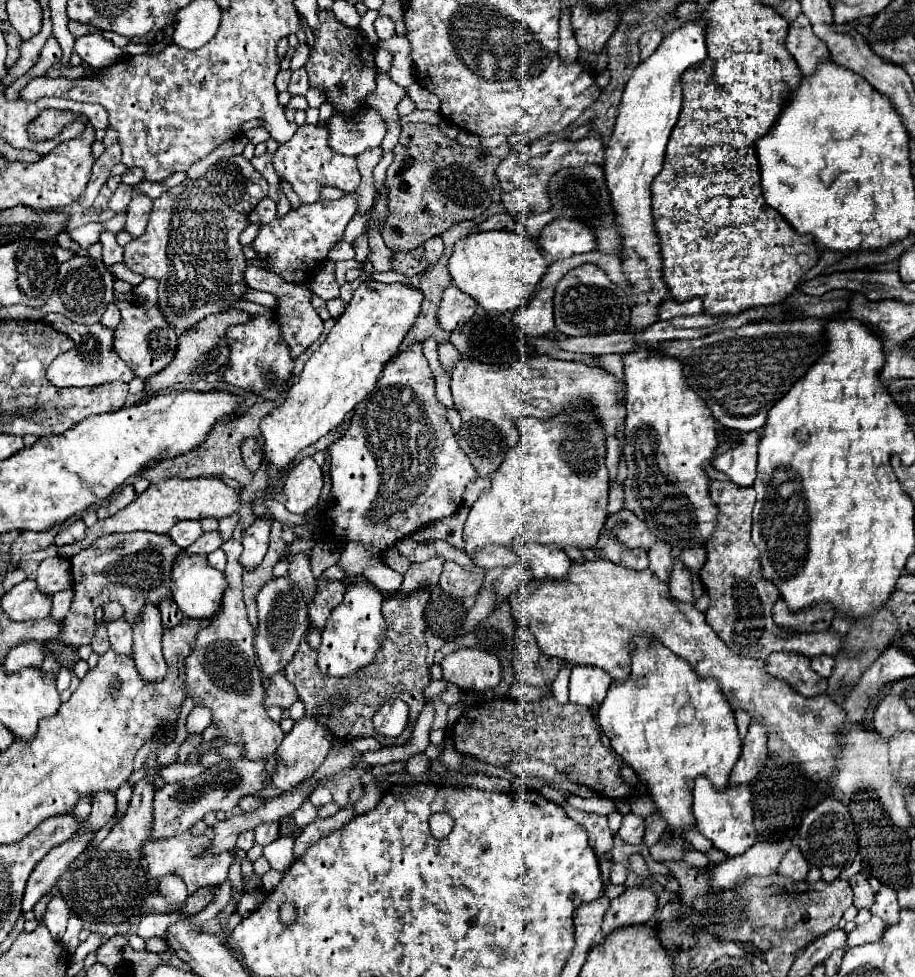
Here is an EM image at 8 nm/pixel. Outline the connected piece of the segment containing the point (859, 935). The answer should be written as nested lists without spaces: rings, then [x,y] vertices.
[[[871,917],[869,923],[863,923],[863,925],[857,925],[853,931],[847,933],[847,947],[857,947],[857,945],[863,945],[863,943],[873,943],[881,937],[883,933],[883,927],[885,923],[879,919],[879,917]]]

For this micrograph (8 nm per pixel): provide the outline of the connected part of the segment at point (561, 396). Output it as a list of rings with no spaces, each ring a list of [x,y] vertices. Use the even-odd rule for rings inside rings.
[[[549,355],[533,357],[527,361],[503,365],[481,363],[473,359],[461,357],[451,369],[451,393],[455,401],[455,409],[463,417],[461,431],[457,433],[457,441],[461,449],[469,455],[473,467],[481,477],[493,475],[501,465],[505,451],[515,447],[519,435],[515,421],[517,417],[531,415],[537,419],[551,419],[557,413],[571,411],[571,407],[593,405],[593,411],[601,417],[603,427],[607,429],[607,469],[609,469],[609,513],[617,513],[623,509],[623,483],[617,483],[617,463],[619,463],[619,439],[617,425],[625,421],[625,407],[617,401],[617,393],[625,389],[615,375],[589,367],[585,363],[561,361]]]

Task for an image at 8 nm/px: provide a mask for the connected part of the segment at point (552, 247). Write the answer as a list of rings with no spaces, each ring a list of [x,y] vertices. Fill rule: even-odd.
[[[561,217],[545,227],[539,247],[549,261],[557,261],[577,253],[595,251],[597,237],[585,223],[571,217]]]

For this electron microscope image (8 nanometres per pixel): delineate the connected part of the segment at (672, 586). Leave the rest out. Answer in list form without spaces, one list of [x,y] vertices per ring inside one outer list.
[[[675,557],[675,569],[669,581],[669,591],[671,597],[681,601],[681,603],[693,603],[695,605],[695,597],[693,597],[693,587],[691,587],[691,573],[683,567],[681,559]]]

